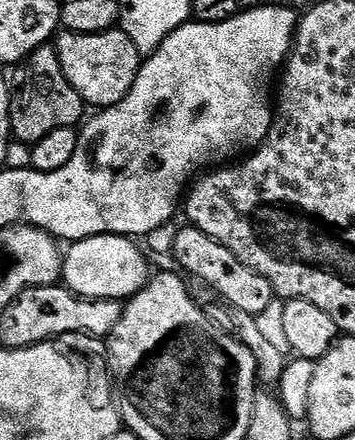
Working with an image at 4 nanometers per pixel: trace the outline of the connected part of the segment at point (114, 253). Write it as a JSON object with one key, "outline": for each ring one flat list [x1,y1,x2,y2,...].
{"outline":[[98,234,70,243,63,255,62,285,79,298,104,298,110,302,130,300,149,281,147,258,135,242,138,241,122,234]]}

